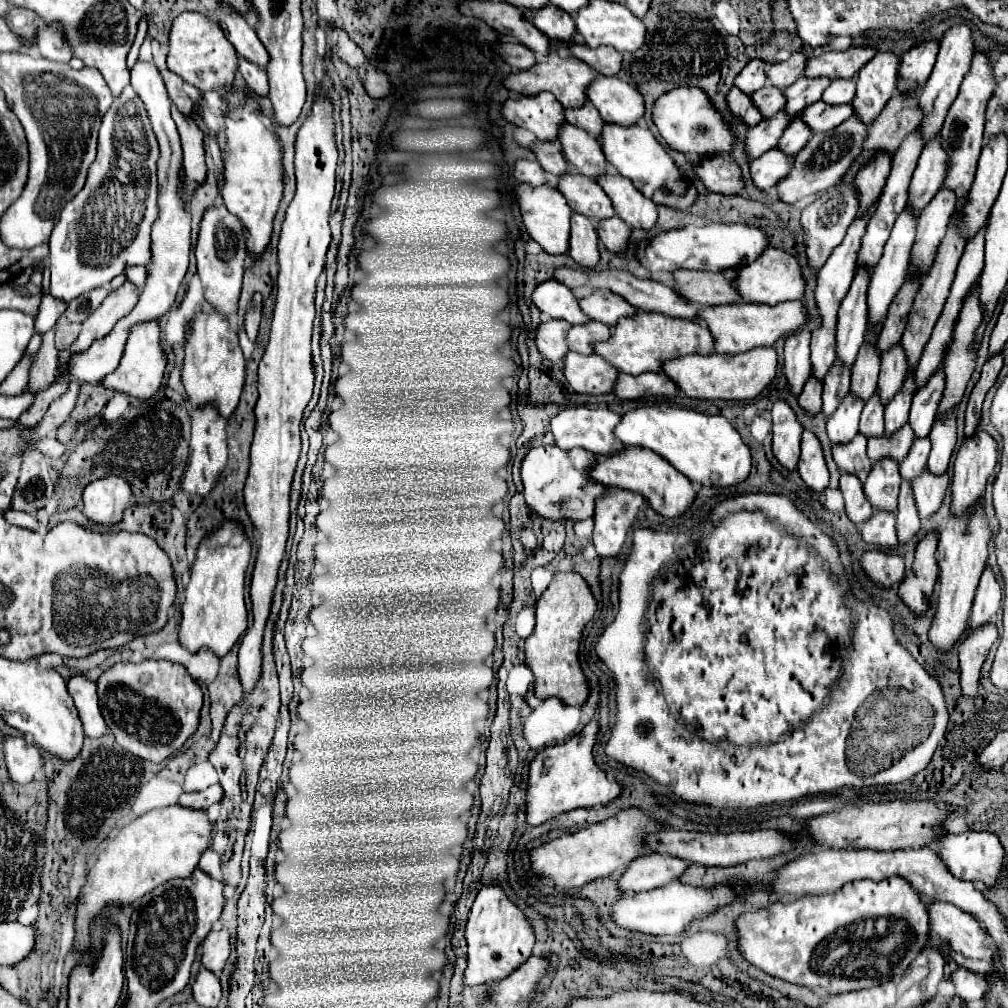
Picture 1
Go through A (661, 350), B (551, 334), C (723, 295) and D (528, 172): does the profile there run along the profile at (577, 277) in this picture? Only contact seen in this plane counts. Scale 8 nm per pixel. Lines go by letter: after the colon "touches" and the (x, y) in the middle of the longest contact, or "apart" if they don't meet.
A: touches (666, 314)
B: apart
C: touches (684, 298)
D: apart

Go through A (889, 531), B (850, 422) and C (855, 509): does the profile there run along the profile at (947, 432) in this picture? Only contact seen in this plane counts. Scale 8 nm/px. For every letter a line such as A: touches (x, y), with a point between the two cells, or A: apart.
A: apart
B: apart
C: apart

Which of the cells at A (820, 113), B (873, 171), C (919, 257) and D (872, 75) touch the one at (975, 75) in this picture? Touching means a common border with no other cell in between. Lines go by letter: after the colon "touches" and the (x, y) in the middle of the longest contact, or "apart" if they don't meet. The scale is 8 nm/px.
A: apart
B: apart
C: touches (950, 191)
D: apart

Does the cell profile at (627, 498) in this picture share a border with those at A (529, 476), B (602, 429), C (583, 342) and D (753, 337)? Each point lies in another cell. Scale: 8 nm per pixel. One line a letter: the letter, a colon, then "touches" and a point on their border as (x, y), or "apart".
A: touches (594, 500)
B: apart
C: apart
D: apart

